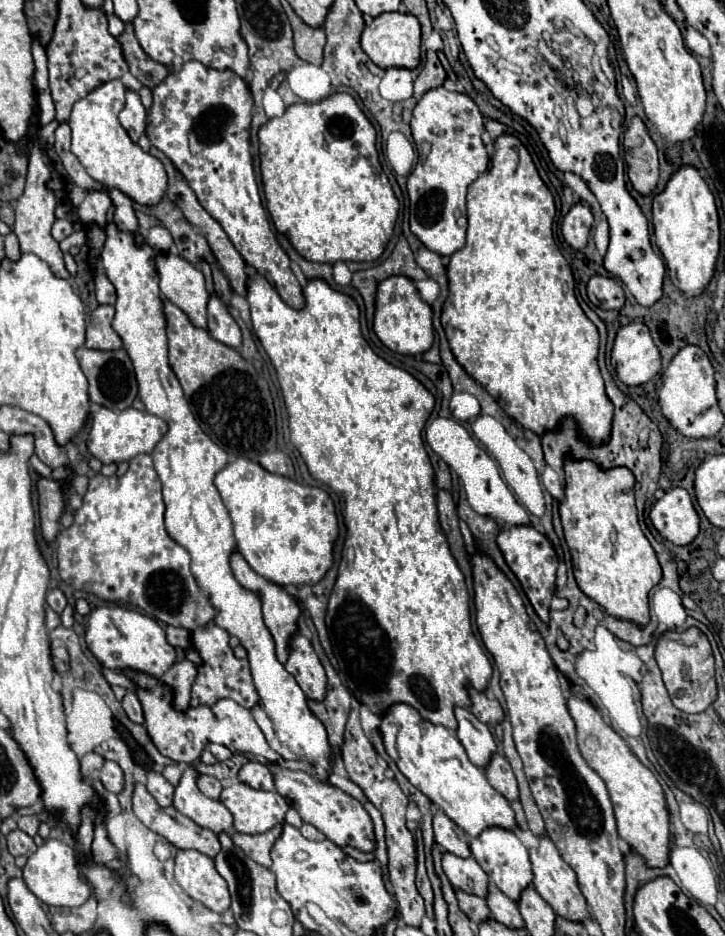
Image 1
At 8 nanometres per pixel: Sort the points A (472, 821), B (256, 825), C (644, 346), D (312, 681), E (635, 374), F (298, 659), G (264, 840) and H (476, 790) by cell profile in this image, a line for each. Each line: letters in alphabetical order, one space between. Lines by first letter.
A H
B
C E
D F
G

